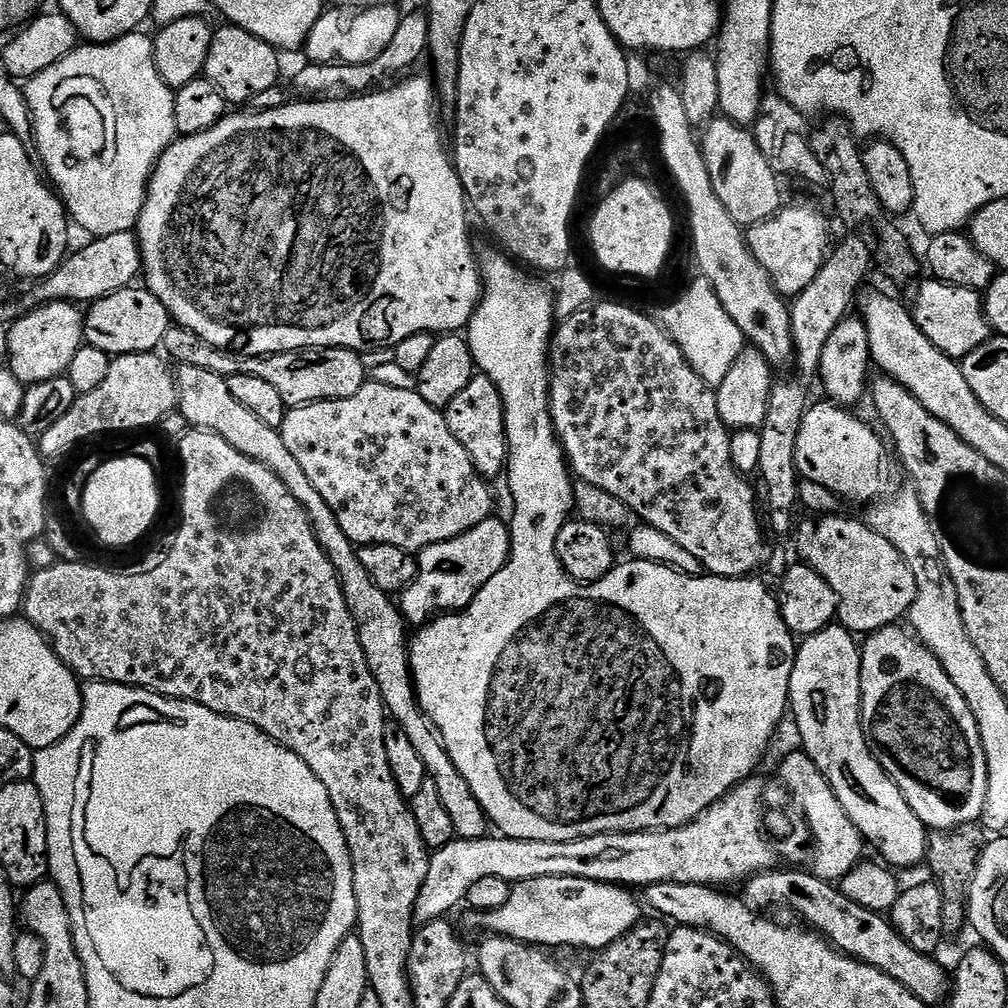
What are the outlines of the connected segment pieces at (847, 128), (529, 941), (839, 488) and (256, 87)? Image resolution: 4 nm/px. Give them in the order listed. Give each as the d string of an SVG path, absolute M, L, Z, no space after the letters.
M829 117L814 132L809 135L810 148L816 157L823 162L831 180L828 191L834 200L834 206L839 218L848 226L854 228L864 224L876 224L878 242L874 248L874 264L881 268L896 284L908 284L916 275L922 272L922 264L916 261L916 252L907 236L898 230L894 223L884 218L884 211L878 202L877 194L870 183L870 176L866 171L864 155L861 145L858 146L857 137L848 121L840 117Z
M539 876L512 884L510 898L493 912L465 911L464 924L474 931L519 940L526 945L552 948L608 948L641 923L640 904L627 887L600 884L577 876Z
M823 402L824 404L813 403L809 407L808 411L805 412L802 418L802 430L798 430L798 446L796 447L796 468L800 471L801 477L810 482L814 482L818 486L822 486L826 490L830 490L833 496L839 498L841 501L853 500L856 504L861 506L867 506L883 497L884 492L884 479L888 476L888 456L884 453L884 444L880 441L880 436L867 424L864 420L859 420L855 416L855 411L849 410L847 407L841 406L835 402Z
M235 26L217 27L212 34L210 54L206 54L203 75L224 95L232 106L251 105L257 94L277 87L280 81L280 56L277 49L270 47L262 38L254 38L246 30Z

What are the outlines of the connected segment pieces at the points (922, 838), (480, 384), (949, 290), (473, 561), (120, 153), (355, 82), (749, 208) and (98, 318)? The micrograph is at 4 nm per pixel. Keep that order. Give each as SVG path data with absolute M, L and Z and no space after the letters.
M829 626L818 630L813 636L803 637L796 650L794 670L790 674L790 690L788 702L790 716L796 719L796 728L800 731L802 751L818 766L818 770L826 778L826 782L834 790L838 802L842 802L842 810L854 822L861 836L869 845L880 851L879 859L893 869L912 868L915 864L923 865L928 855L928 838L930 829L924 825L910 810L910 802L898 790L898 786L882 770L882 766L874 758L864 736L864 727L860 721L860 649L856 644L857 637L843 626Z
M483 374L473 376L472 381L450 402L450 406L443 409L446 422L450 426L450 434L462 442L466 454L470 454L470 462L474 462L474 470L489 482L505 475L508 467L508 439L504 425L504 407L502 398L498 394L498 386L490 382L490 378Z
M928 278L928 281L916 292L916 305L910 308L916 325L953 360L959 362L970 350L978 350L990 338L988 315L984 312L981 293L974 288L956 288L952 284L943 284L941 280Z
M497 518L478 522L474 530L424 549L418 556L418 574L409 588L399 593L398 603L409 625L423 626L437 614L451 614L472 603L482 586L506 566L512 552L512 534L507 523Z
M127 32L109 44L88 42L77 46L62 62L54 62L50 70L33 76L23 89L32 112L34 148L39 163L64 201L71 223L89 232L87 235L92 238L130 232L139 225L152 172L161 154L178 136L174 126L176 93L162 82L162 74L154 66L153 37L142 33Z
M423 11L416 12L413 14L413 16L408 16L408 14L401 15L400 21L398 22L398 31L394 34L394 39L390 41L390 46L386 46L386 50L382 50L382 54L378 54L378 58L374 58L370 62L366 62L365 64L314 64L311 62L305 63L305 68L301 70L300 73L297 74L296 77L293 78L292 80L292 88L291 91L295 93L294 91L297 92L298 95L297 97L300 98L347 98L349 96L358 96L361 94L367 94L371 91L373 91L374 85L372 84L375 82L375 80L384 80L387 78L387 76L394 76L398 72L404 72L407 73L409 70L407 68L412 68L415 66L416 63L419 62L421 59L422 61L425 59L426 53L428 51L428 18L427 15Z
M723 118L711 119L702 128L702 147L714 194L718 194L718 202L726 206L726 214L730 214L736 224L757 224L780 211L781 177L770 168L753 133L745 125Z
M133 286L92 301L84 317L84 338L90 346L115 358L131 352L156 352L164 343L168 327L170 317L166 306L147 287Z

